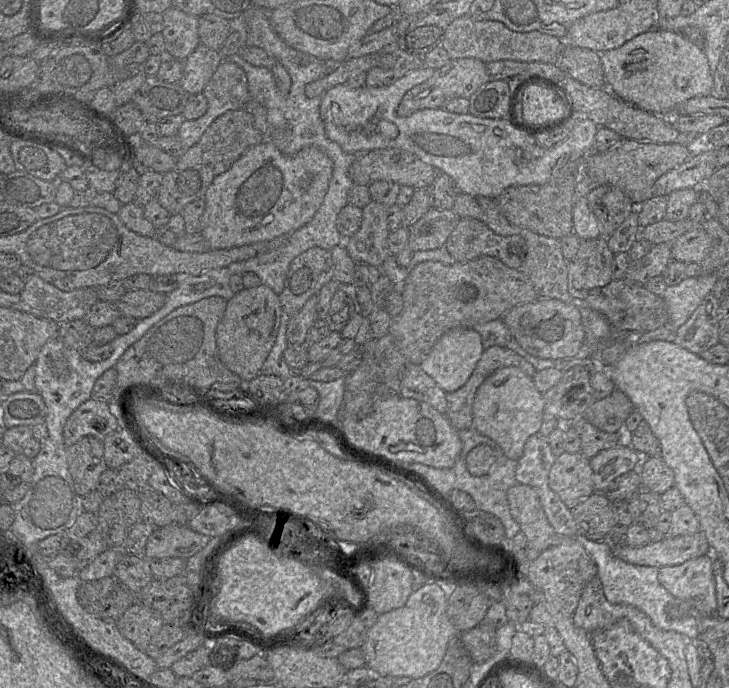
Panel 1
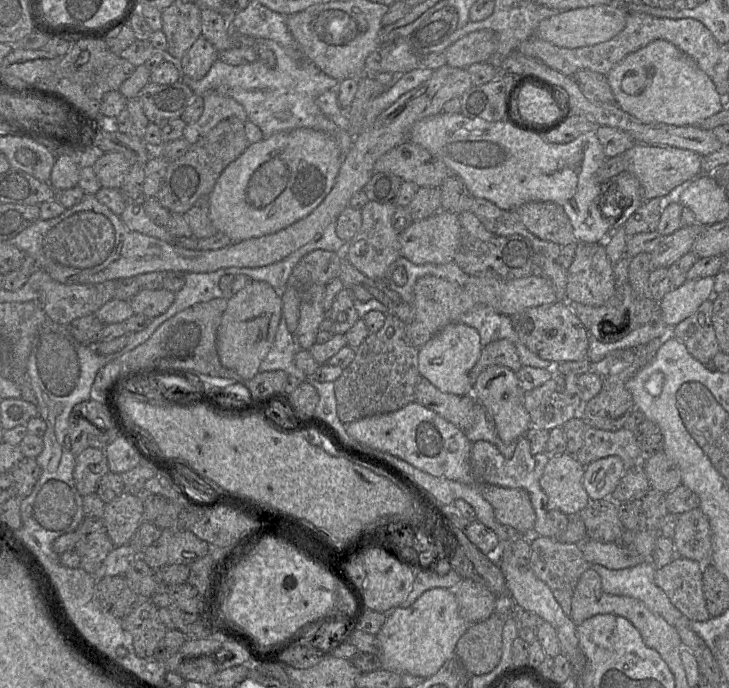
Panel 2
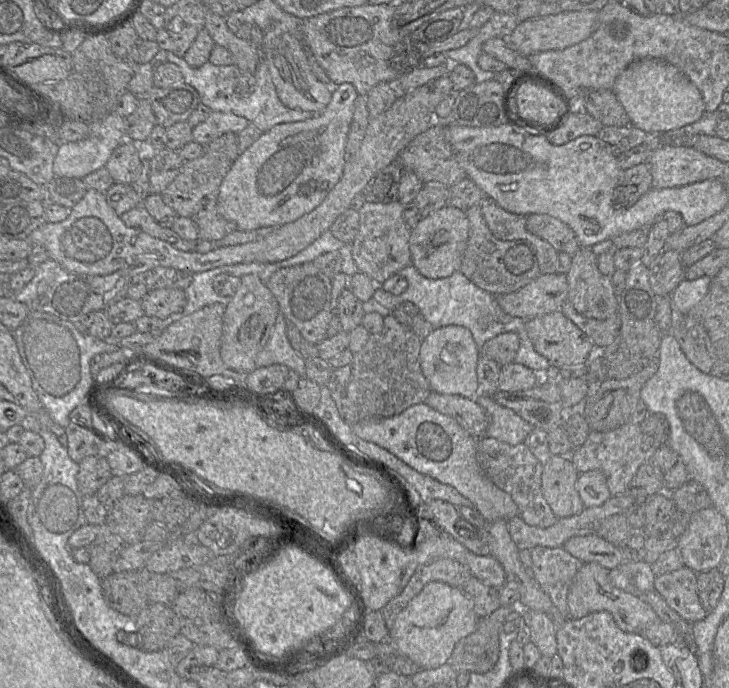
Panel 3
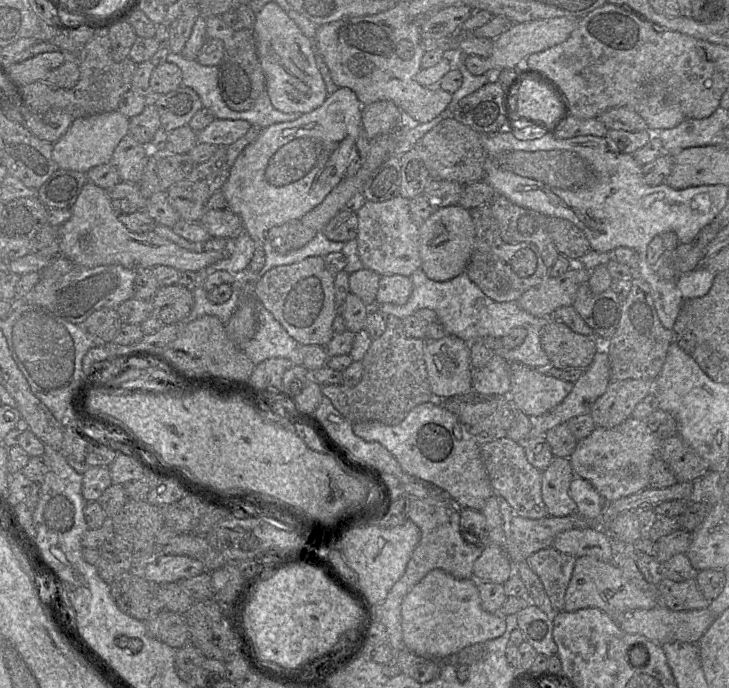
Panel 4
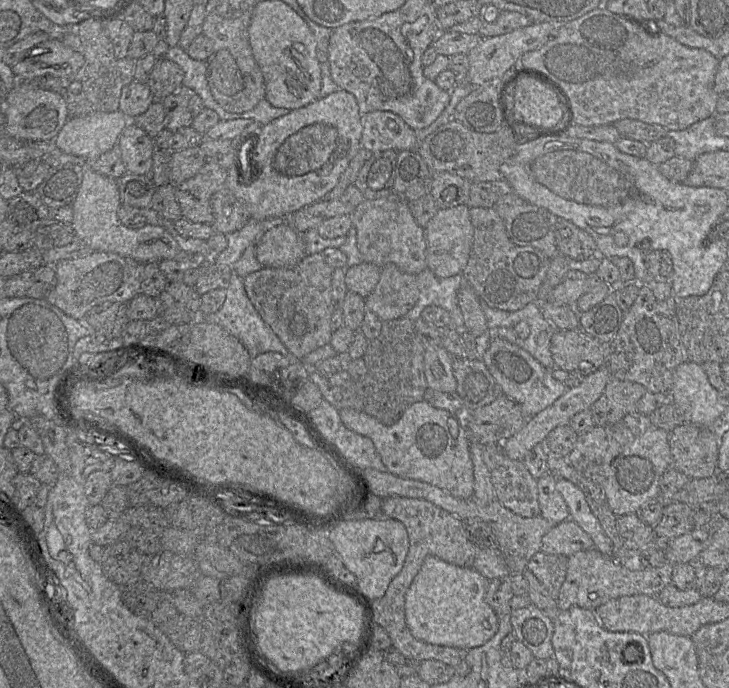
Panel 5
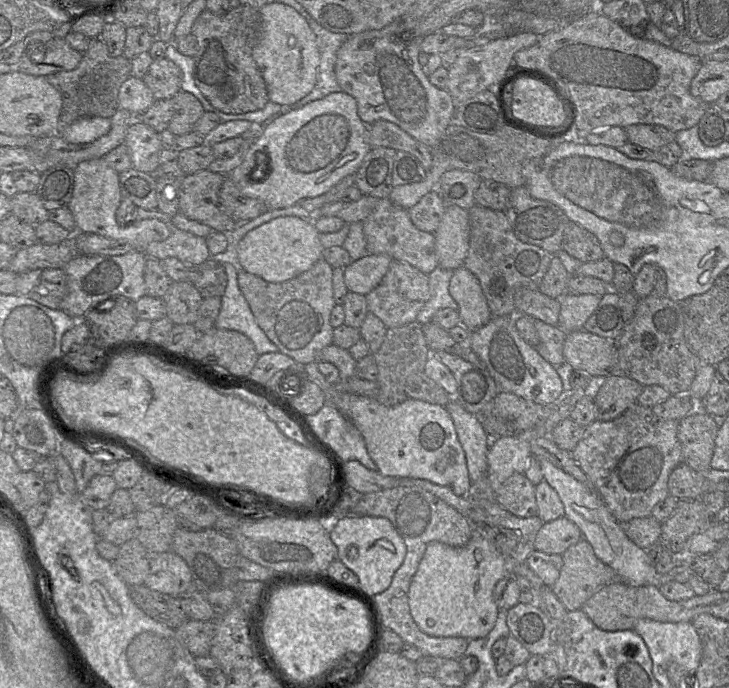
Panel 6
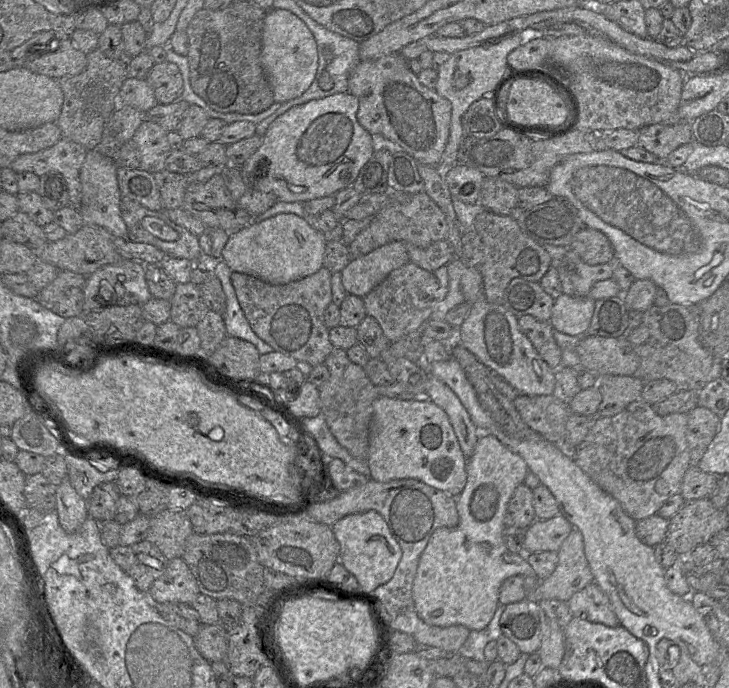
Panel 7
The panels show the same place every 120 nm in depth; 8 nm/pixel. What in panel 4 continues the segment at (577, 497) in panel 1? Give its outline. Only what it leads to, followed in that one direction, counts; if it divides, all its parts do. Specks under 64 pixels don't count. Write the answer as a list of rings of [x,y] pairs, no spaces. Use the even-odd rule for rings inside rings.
[[[553,457],[542,472],[541,495],[548,516],[565,517],[578,514],[576,503],[569,494],[569,487],[575,477],[568,458]]]

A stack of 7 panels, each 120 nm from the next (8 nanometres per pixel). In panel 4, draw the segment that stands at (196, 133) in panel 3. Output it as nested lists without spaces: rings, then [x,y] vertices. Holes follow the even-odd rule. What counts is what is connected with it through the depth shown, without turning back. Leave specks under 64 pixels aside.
[[[215,118],[206,128],[197,133],[197,139],[198,142],[227,147],[245,135],[251,126],[245,120]]]

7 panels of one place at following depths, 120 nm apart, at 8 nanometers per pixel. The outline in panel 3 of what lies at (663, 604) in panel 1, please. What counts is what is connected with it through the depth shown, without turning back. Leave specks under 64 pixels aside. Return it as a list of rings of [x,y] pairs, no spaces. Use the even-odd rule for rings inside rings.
[[[626,560],[617,568],[609,570],[612,585],[636,596],[654,591],[655,577],[651,564],[643,560]]]

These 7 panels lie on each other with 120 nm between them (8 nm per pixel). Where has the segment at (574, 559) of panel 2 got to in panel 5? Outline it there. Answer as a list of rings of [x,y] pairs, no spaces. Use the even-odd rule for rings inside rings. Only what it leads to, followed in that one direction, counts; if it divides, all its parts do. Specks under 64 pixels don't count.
[[[537,552],[528,562],[527,569],[547,589],[550,596],[557,600],[565,580],[568,557]]]

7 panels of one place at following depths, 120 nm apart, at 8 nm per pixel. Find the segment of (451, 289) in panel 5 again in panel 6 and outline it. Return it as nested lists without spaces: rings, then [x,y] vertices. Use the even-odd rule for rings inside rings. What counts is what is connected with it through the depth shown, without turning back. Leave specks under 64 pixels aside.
[[[438,266],[428,275],[430,298],[416,317],[418,323],[422,325],[430,323],[439,309],[450,308],[458,310],[458,304],[449,293],[453,271]]]

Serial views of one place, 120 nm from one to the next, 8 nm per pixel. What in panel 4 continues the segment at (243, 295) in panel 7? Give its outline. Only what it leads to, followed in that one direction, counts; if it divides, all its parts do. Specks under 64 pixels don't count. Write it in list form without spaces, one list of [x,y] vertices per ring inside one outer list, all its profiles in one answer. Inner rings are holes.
[[[308,257],[298,263],[270,269],[252,286],[252,293],[299,345],[325,346],[333,337],[332,323],[337,314],[334,276],[327,270],[323,257]]]

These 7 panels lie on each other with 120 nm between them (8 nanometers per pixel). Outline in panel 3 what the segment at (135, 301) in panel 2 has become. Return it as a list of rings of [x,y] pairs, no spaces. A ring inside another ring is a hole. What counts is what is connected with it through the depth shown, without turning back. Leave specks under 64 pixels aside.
[[[172,285],[150,290],[140,302],[145,314],[165,319],[184,309],[187,296],[185,289]]]

